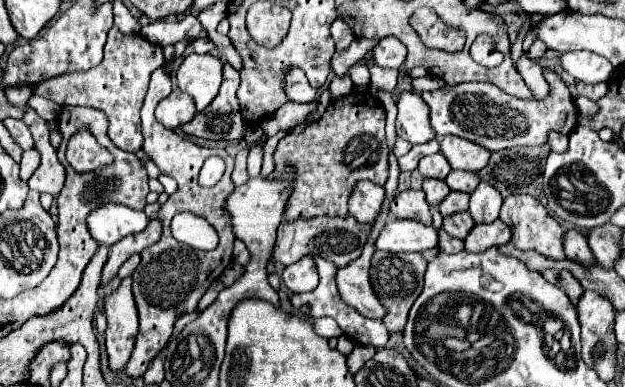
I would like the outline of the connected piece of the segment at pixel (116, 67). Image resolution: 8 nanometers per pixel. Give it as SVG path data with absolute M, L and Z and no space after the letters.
M112 27L108 31L108 41L104 47L104 59L98 67L92 67L84 73L64 73L42 81L36 85L34 93L46 97L58 105L90 105L102 109L108 115L108 137L124 151L140 151L142 149L142 133L140 133L140 103L144 101L150 73L164 63L162 47L150 43L142 35L126 37Z

